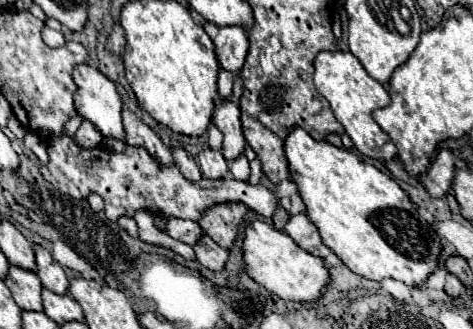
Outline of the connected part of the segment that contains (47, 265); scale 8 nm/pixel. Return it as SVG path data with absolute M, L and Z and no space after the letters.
M39 245L35 247L35 257L37 257L37 269L39 269L37 275L43 283L43 287L57 295L65 295L69 289L69 279L67 279L67 273L63 271L63 267L59 263L55 263L51 253Z

